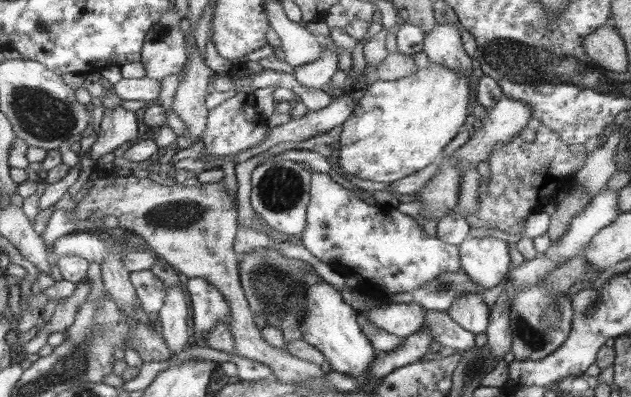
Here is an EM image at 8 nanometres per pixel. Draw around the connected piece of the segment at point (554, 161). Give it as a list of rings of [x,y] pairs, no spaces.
[[[540,125],[536,129],[536,137],[533,142],[524,142],[521,137],[515,136],[503,149],[493,151],[489,158],[490,180],[485,183],[479,180],[479,203],[477,211],[469,213],[467,222],[473,228],[499,229],[511,236],[522,235],[525,237],[525,222],[533,215],[540,215],[542,206],[553,203],[560,191],[567,190],[574,185],[574,177],[583,168],[587,159],[587,152],[593,151],[599,146],[599,137],[587,140],[583,144],[567,144],[554,129]]]

